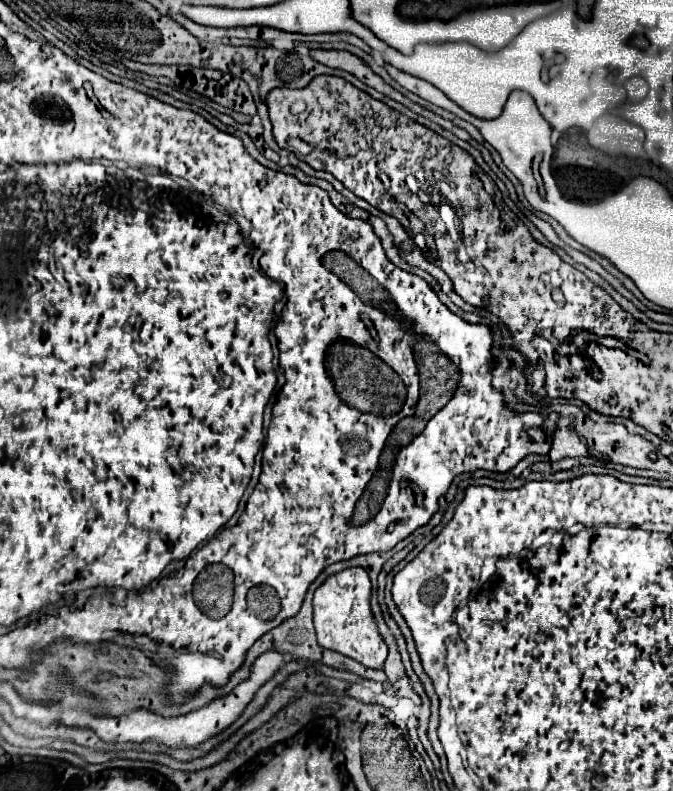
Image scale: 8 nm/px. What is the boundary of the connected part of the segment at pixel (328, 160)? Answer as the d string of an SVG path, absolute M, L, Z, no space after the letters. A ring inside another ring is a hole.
M315 76L315 80L311 80L305 90L275 88L267 94L265 104L269 108L275 142L279 146L285 146L289 138L301 138L309 142L313 146L313 152L309 156L299 156L299 160L303 160L315 170L325 170L333 174L355 196L395 218L403 216L403 212L391 196L399 196L399 200L403 200L403 196L411 196L411 190L405 184L407 176L417 176L419 172L423 172L425 180L419 186L435 188L437 134L425 126L419 128L407 116L391 110L383 102L373 100L369 94L357 90L343 78ZM333 146L335 152L327 152L327 148ZM367 168L377 168L377 172L385 172L391 178L391 188L385 190L377 172L371 172L371 176Z

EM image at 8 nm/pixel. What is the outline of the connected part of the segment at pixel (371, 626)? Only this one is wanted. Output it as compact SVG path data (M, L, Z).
M347 568L325 580L315 590L313 598L313 624L317 632L317 642L325 650L339 652L363 664L365 668L379 670L387 658L387 646L377 632L371 608L371 580L363 568Z

